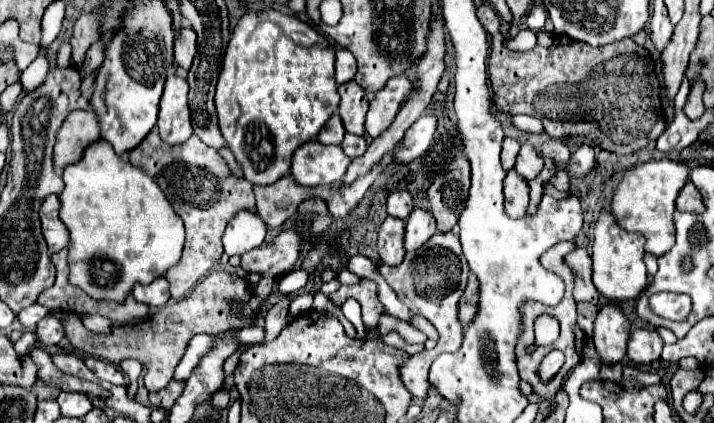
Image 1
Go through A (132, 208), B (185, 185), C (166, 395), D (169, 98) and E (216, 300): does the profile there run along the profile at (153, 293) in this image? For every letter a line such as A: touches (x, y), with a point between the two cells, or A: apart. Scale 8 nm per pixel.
A: touches (147, 283)
B: touches (168, 287)
C: apart
D: apart
E: touches (161, 305)

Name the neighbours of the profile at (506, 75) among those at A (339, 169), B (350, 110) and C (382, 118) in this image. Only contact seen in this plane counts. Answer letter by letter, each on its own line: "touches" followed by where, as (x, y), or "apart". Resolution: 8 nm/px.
A: apart
B: apart
C: apart

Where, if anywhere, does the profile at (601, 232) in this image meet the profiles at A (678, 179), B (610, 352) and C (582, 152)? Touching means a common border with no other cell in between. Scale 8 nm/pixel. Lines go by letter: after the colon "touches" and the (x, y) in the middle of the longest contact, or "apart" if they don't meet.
A: touches (628, 230)
B: touches (613, 302)
C: apart

